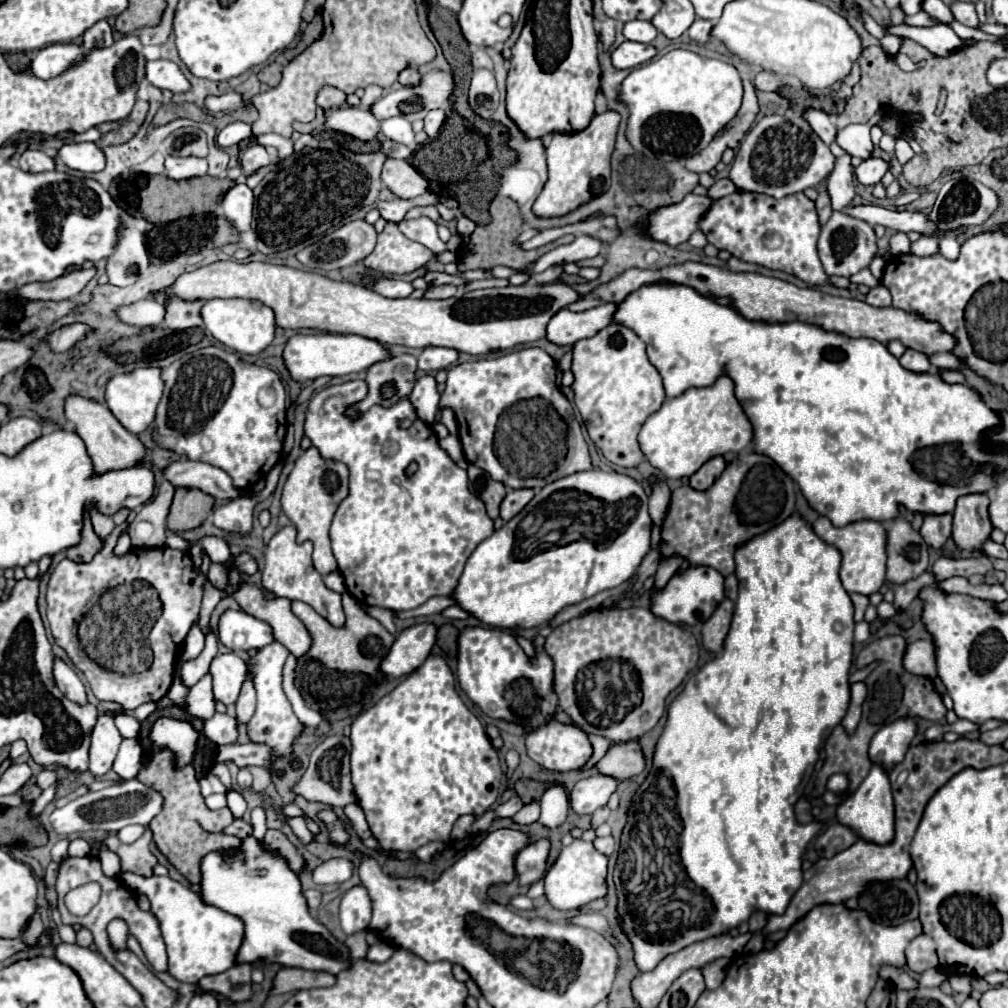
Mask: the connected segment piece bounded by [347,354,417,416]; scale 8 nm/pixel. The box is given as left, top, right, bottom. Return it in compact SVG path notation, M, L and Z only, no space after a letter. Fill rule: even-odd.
M403 354L403 356L393 356L385 362L377 362L367 370L367 398L357 404L357 408L349 408L349 416L357 416L359 412L371 408L373 404L379 404L383 408L391 408L391 404L397 404L401 398L407 398L415 386L415 370L417 370L417 358L411 354ZM385 382L395 382L397 386L397 394L391 400L383 400L381 398L381 386Z

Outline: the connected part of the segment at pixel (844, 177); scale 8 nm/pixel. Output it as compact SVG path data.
M843 154L835 160L835 168L833 168L833 172L829 174L829 180L827 180L827 190L829 190L829 196L831 196L833 210L843 210L845 206L851 204L851 200L855 196L853 172L855 172L855 166L851 164L849 154Z

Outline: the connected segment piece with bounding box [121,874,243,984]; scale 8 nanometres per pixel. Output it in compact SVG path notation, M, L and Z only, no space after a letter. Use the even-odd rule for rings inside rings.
M121 874L121 882L135 894L145 894L151 902L151 912L159 920L161 934L167 946L169 974L179 982L197 984L203 976L215 976L235 966L235 952L243 942L243 920L203 904L203 898L191 888L171 880L169 876L143 878L137 874Z

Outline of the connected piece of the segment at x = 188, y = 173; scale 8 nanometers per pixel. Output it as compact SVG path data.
M167 156L165 160L165 174L173 180L189 180L195 176L207 174L207 160L205 158L175 158Z

